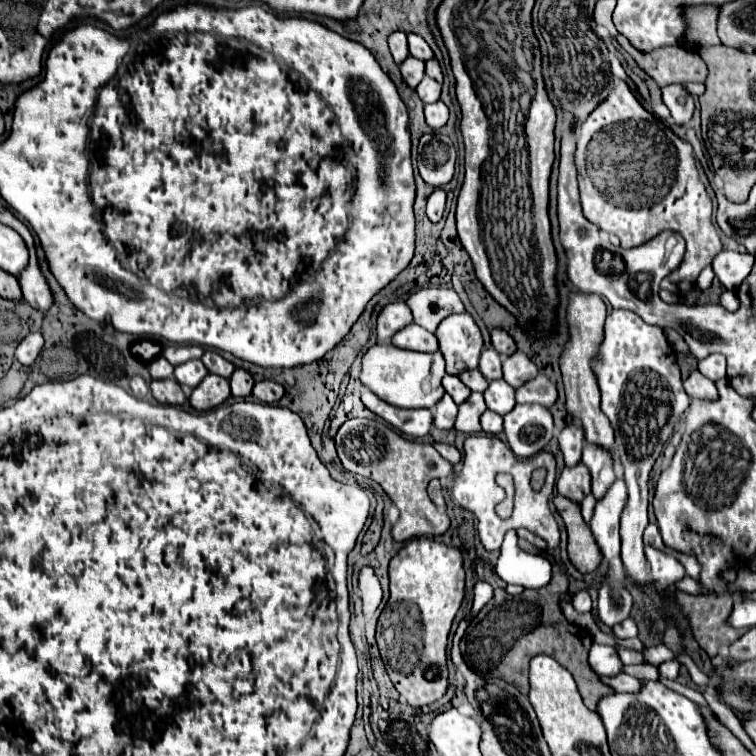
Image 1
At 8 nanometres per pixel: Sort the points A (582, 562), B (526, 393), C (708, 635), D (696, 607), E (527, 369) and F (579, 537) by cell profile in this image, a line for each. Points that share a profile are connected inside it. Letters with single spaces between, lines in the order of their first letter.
A F
B
C D
E

